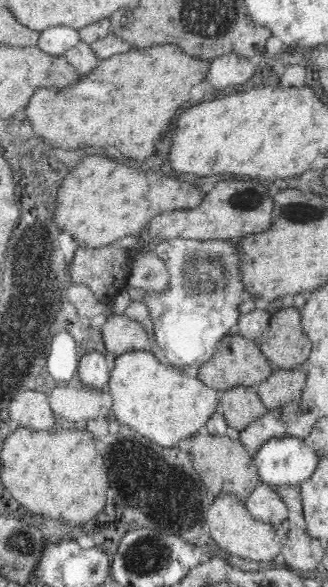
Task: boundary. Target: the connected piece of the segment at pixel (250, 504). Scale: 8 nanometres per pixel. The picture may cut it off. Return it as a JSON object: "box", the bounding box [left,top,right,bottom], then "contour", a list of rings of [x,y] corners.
{"box":[245,483,288,525],"contour":[[[259,483],[245,500],[249,512],[264,523],[277,525],[288,517],[288,506],[272,485]]]}

